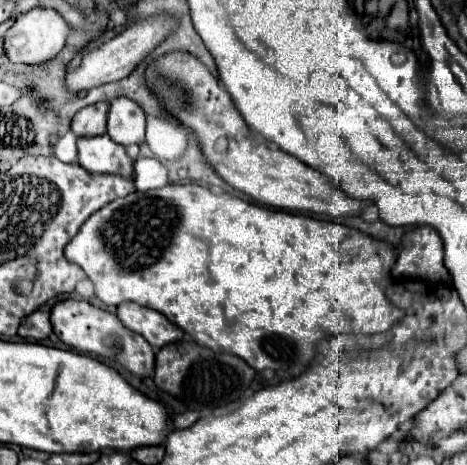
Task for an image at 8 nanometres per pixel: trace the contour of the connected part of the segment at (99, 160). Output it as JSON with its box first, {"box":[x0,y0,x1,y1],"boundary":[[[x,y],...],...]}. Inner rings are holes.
{"box":[78,134,134,176],"boundary":[[[108,134],[78,138],[78,162],[88,172],[96,174],[124,174],[132,176],[134,160],[126,148],[116,144]]]}

